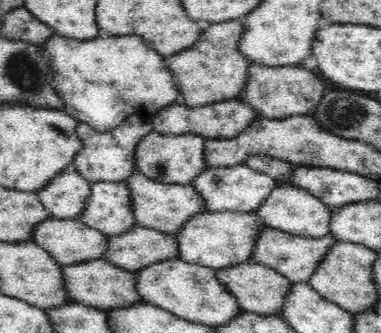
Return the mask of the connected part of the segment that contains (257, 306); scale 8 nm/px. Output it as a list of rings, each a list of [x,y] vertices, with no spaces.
[[[252,262],[218,268],[215,270],[218,283],[230,291],[232,297],[236,297],[242,311],[255,312],[261,315],[276,315],[281,311],[282,303],[286,300],[292,284],[279,272],[266,266]]]

